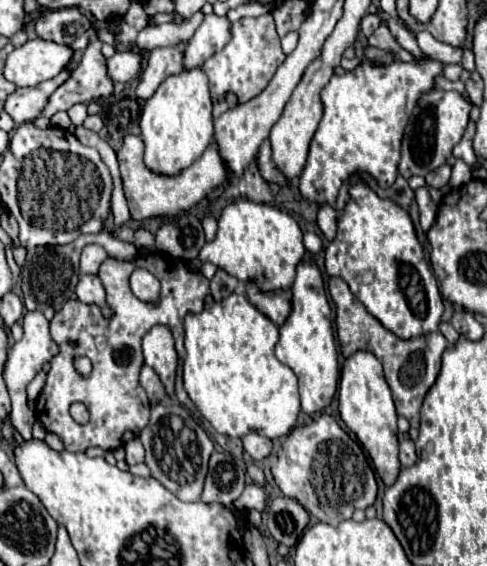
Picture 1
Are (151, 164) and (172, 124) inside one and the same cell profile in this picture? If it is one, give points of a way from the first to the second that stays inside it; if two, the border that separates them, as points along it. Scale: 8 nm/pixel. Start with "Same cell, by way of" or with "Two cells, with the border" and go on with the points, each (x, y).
Same cell, by way of (150, 159), (158, 140)

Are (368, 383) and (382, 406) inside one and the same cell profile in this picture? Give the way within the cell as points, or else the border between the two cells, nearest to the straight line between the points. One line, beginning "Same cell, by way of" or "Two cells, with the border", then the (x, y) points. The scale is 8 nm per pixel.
Same cell, by way of (381, 394)

